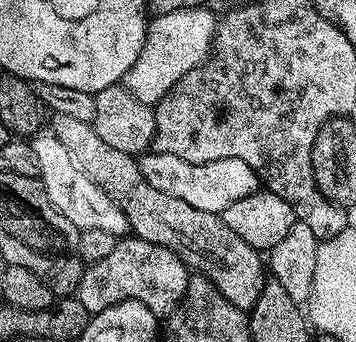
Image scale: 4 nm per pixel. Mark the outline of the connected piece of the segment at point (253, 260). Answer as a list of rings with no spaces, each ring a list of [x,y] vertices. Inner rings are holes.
[[[51,113],[49,119],[50,132],[61,139],[61,147],[69,151],[73,163],[77,163],[77,167],[121,207],[134,236],[164,245],[177,253],[196,274],[206,277],[222,297],[229,299],[233,307],[244,311],[253,308],[265,284],[265,261],[259,258],[262,257],[260,250],[249,247],[245,239],[229,231],[220,214],[197,211],[197,207],[189,207],[185,199],[173,199],[173,195],[165,195],[155,187],[149,187],[136,158],[125,151],[117,151],[117,147],[109,147],[109,143],[97,135],[90,121],[78,121],[60,113]]]

